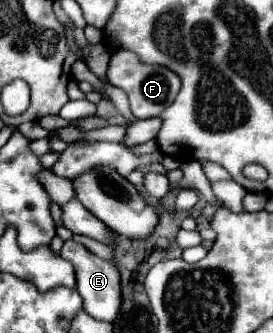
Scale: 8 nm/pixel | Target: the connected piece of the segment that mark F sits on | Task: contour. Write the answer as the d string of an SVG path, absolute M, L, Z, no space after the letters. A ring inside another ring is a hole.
M117 50L111 56L107 78L113 86L125 90L135 118L159 116L167 106L171 106L177 92L181 90L181 80L173 70L167 70L167 66L147 66L139 62L137 54L131 54L131 50Z

